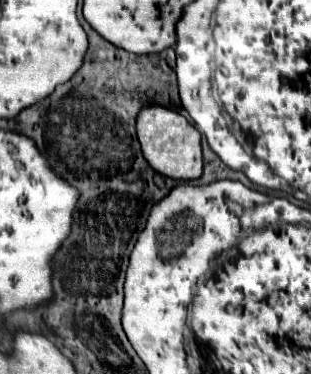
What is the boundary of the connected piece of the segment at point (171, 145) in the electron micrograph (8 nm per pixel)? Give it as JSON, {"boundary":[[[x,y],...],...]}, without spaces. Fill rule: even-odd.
{"boundary":[[[155,103],[145,105],[137,115],[135,127],[137,127],[137,139],[141,143],[143,157],[157,173],[163,173],[165,177],[171,177],[177,181],[191,181],[201,175],[203,171],[201,133],[179,111],[167,109]]]}

